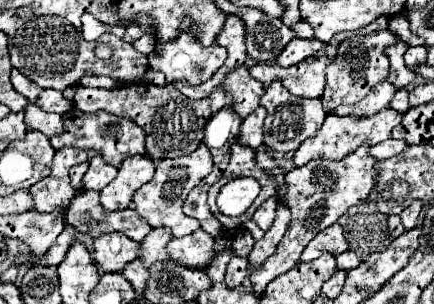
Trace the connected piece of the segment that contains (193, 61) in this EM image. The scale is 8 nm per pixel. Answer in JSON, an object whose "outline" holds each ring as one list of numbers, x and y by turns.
{"outline":[[184,19,180,37,178,37,176,41,168,43,164,49,152,51,148,59,150,59,150,67,152,67,152,69,162,71,162,73,166,75,166,81,182,81,182,79,184,79,184,81,188,81,190,85,200,85,200,83,208,81,208,79,224,65,228,53,226,53,224,47,220,47,220,45,216,45,216,43,212,43,210,47,202,47,202,45,194,39,194,35,188,31,188,27,190,27,190,19]]}

